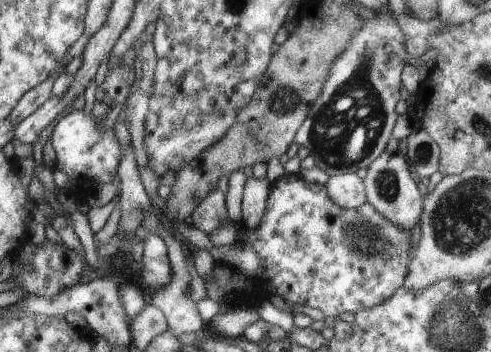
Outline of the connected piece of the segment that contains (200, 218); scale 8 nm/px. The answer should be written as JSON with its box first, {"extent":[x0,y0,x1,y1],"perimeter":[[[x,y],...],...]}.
{"extent":[187,188,226,237],"perimeter":[[[214,188],[198,203],[187,223],[209,237],[215,229],[225,224],[226,215],[225,197],[222,191]]]}

